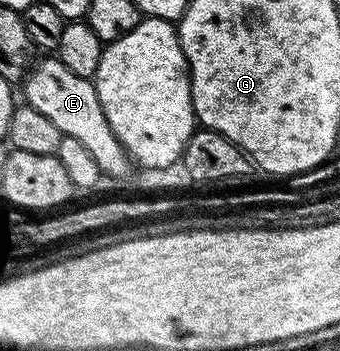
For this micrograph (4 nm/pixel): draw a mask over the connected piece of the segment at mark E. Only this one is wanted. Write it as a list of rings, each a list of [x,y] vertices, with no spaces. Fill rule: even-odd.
[[[46,56],[43,62],[35,61],[31,65],[25,79],[26,86],[25,105],[36,108],[43,116],[48,116],[56,128],[65,137],[80,140],[88,153],[100,164],[103,175],[109,178],[122,178],[132,167],[132,159],[125,148],[116,140],[108,120],[102,115],[100,96],[96,92],[93,81],[88,78],[76,76],[76,72],[68,72],[64,64],[57,57]]]

